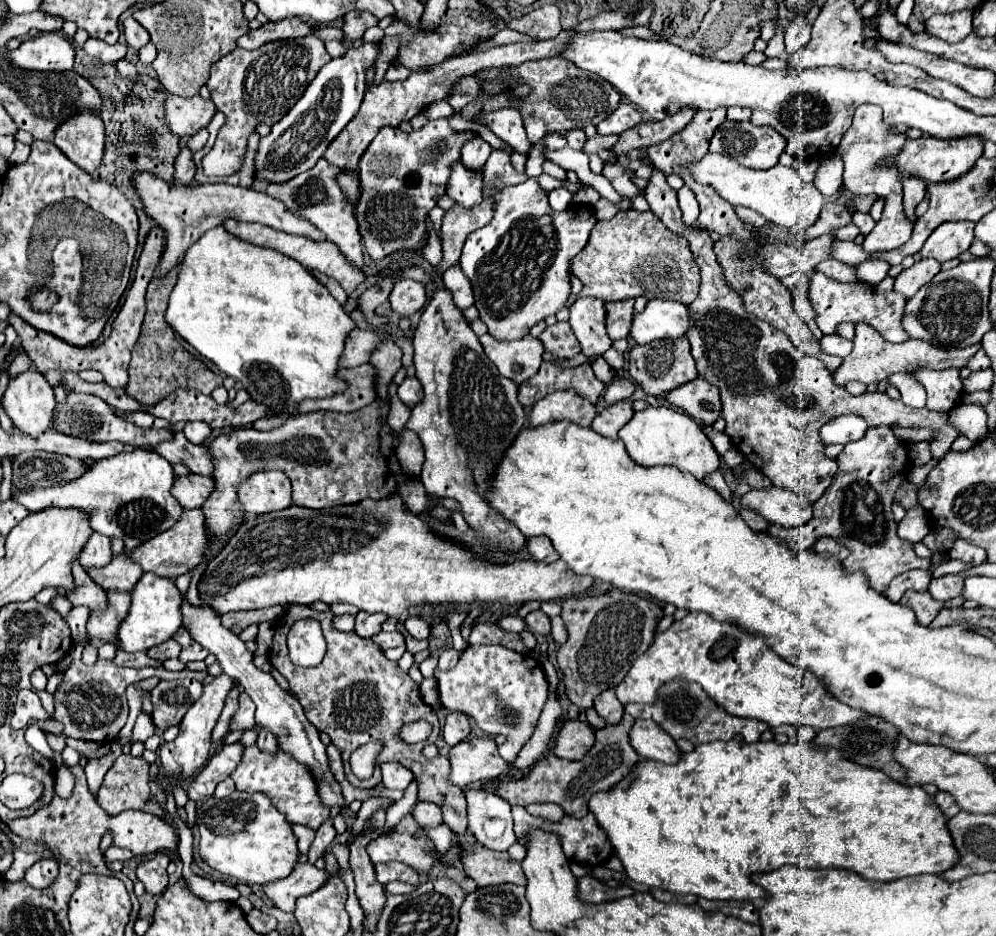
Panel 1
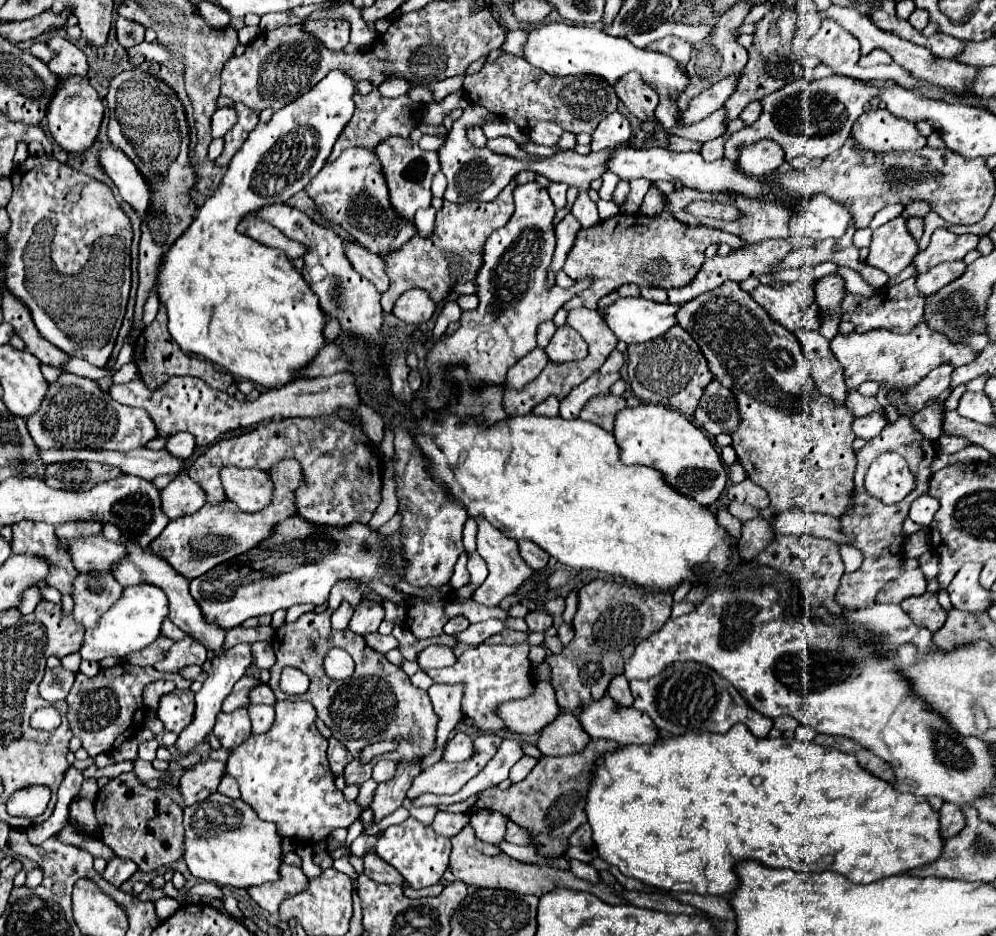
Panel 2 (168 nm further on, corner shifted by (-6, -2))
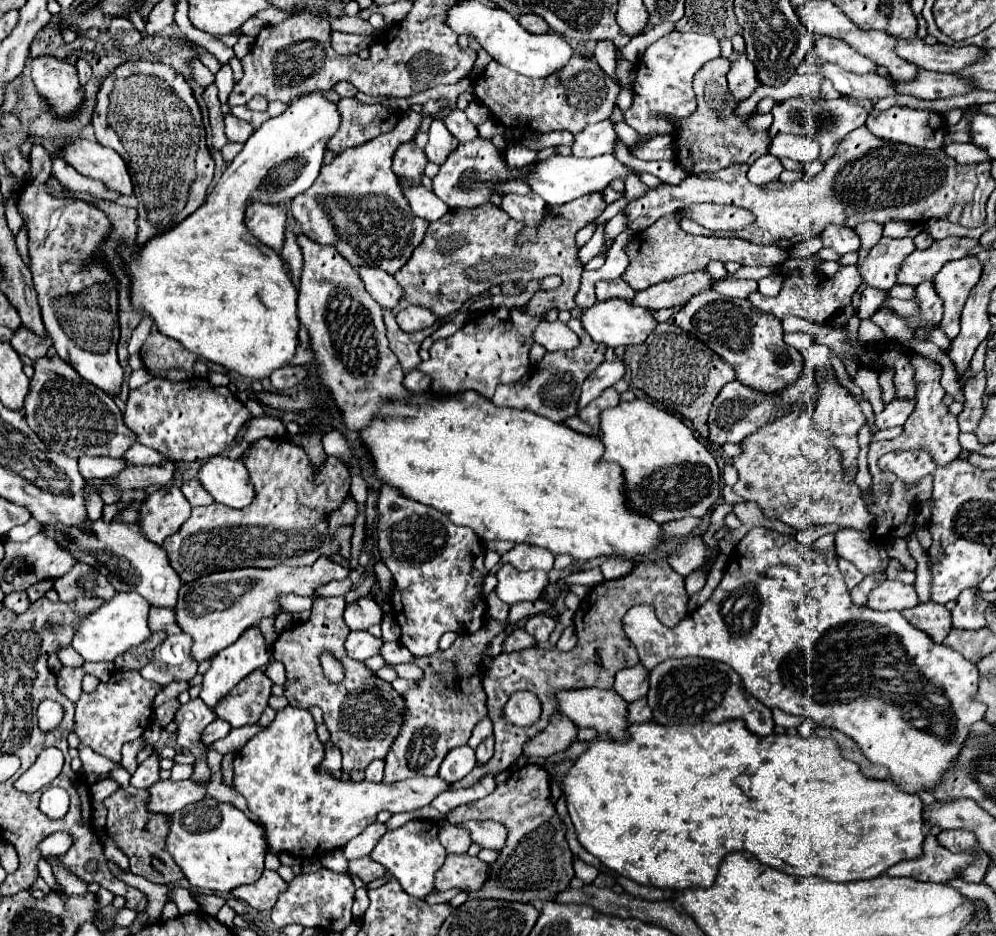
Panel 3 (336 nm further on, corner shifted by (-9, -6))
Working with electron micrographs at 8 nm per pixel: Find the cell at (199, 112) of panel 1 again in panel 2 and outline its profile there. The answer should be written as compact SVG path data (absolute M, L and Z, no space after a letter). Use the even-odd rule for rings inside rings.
M222 107L212 117L212 137L224 137L228 129L236 125L236 111L234 107Z

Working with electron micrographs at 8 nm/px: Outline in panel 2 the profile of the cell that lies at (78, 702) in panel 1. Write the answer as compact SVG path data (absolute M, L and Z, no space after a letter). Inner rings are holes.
M118 663L116 667L102 669L96 677L86 677L82 673L76 675L76 681L66 697L68 701L68 721L70 729L76 737L82 739L82 747L90 757L100 753L110 753L128 737L134 737L144 725L144 703L142 691L146 685L168 679L174 681L177 689L188 689L192 680L184 679L178 673L158 673L154 667L138 667L130 663Z

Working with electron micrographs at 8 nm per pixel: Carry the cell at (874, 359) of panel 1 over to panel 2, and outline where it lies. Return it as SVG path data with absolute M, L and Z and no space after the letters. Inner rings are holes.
M922 321L912 333L904 333L904 335L892 333L892 331L884 331L884 329L874 329L874 331L868 331L868 333L856 333L856 331L838 333L830 341L830 351L834 353L834 357L844 367L848 391L856 389L864 381L884 383L886 385L886 395L890 391L898 389L900 397L894 401L894 405L896 405L900 415L914 415L916 413L914 407L906 405L904 393L910 387L918 385L932 369L936 369L938 365L942 365L946 361L952 367L968 365L978 355L968 345L954 345L942 333L936 333L934 329L928 329L926 321Z

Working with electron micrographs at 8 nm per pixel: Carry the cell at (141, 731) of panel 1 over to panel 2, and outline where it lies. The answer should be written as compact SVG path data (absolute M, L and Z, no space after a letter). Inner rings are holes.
M156 739L146 741L146 743L140 743L140 747L138 747L138 755L140 755L142 759L146 759L146 761L154 761L154 757L156 757L156 749L158 749L158 741L156 741Z

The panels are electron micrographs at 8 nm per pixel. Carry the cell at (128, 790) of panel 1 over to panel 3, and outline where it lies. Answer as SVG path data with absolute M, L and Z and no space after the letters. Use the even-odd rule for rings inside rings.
M117 789L111 797L103 801L107 809L107 823L105 823L105 835L109 835L115 845L129 857L131 861L131 873L141 875L153 883L177 883L183 877L183 871L167 853L167 835L171 833L171 817L163 813L151 813L147 809L149 791L147 789Z

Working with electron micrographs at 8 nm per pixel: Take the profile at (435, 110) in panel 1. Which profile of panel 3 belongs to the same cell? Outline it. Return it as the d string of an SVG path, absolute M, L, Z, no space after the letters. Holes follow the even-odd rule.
M471 101L471 103L467 105L465 115L467 115L467 119L469 119L471 123L475 123L475 125L481 125L481 123L485 123L485 121L489 119L487 109L483 109L483 105L479 105L477 101Z

